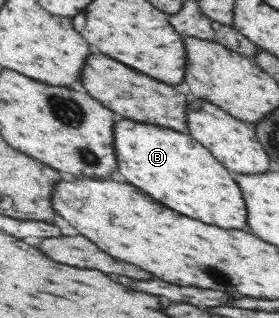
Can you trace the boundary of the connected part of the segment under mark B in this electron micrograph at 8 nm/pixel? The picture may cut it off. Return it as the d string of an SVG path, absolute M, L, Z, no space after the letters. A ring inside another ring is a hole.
M119 116L112 138L116 167L125 181L187 217L223 229L248 230L245 202L231 171L191 134Z

